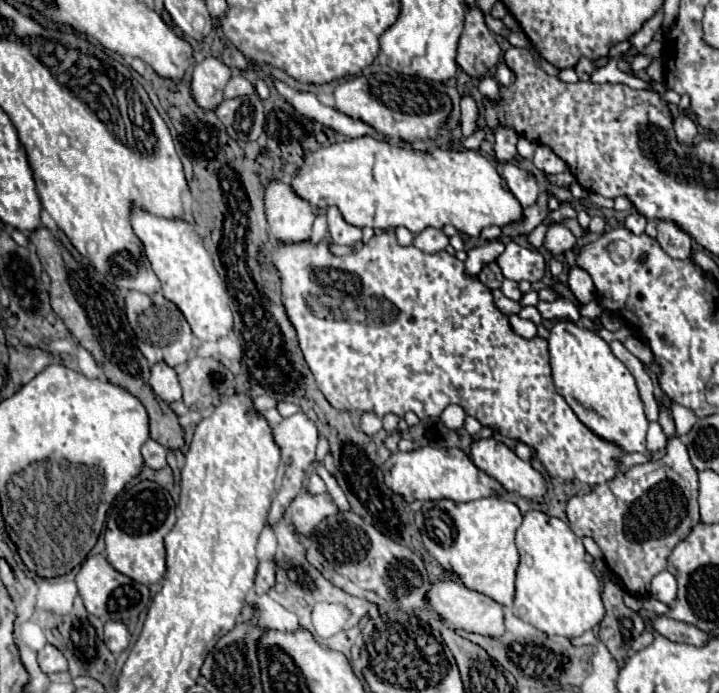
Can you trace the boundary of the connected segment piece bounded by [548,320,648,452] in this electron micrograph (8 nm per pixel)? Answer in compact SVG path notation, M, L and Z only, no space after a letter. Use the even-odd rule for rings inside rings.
M558 320L550 330L550 366L558 394L568 402L574 414L594 434L624 448L626 452L646 450L648 420L638 386L628 368L612 354L608 342L598 334L576 326L572 320ZM596 410L608 410L608 418L598 416Z

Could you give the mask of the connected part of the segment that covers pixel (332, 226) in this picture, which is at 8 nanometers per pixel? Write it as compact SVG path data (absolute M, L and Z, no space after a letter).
M330 206L326 210L326 216L328 216L328 232L334 240L334 244L354 244L362 238L362 230L344 222L340 210L336 210L336 206Z

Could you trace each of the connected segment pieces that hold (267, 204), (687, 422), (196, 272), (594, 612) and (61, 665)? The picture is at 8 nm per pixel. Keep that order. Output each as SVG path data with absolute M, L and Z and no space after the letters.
M270 180L264 188L264 208L270 236L278 242L302 242L310 238L316 210L300 198L284 180Z
M672 404L672 418L676 422L676 436L681 436L682 442L684 442L684 436L690 432L690 428L694 426L696 422L696 414L690 410L690 408L684 408L680 404Z
M132 206L130 222L134 234L144 244L144 254L152 264L152 270L162 282L164 296L180 308L194 336L200 340L218 340L220 336L226 336L232 330L232 312L228 306L230 296L224 290L224 282L214 268L212 254L206 250L196 224L180 218L156 218L138 206Z
M528 510L524 514L524 522L516 532L516 548L520 554L520 564L516 570L516 594L514 594L514 616L524 622L534 624L538 630L546 634L560 634L560 636L580 636L586 630L596 628L604 618L604 604L602 604L602 584L592 572L592 566L584 560L586 550L582 538L578 538L568 524L560 518L546 516L542 510Z
M46 644L46 646L38 652L38 664L40 664L40 668L42 668L46 674L68 670L68 662L66 662L64 654L62 654L56 646L52 646L52 644Z

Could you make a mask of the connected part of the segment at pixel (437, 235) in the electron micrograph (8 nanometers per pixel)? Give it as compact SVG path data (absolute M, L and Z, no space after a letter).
M426 228L424 232L414 236L414 246L426 254L436 254L448 246L448 236L442 230Z

